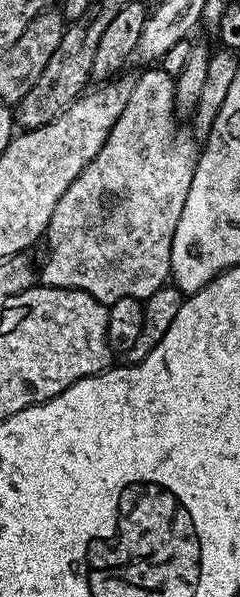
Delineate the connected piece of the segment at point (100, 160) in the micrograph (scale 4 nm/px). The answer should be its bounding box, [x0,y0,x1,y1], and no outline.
[38,67,198,306]

